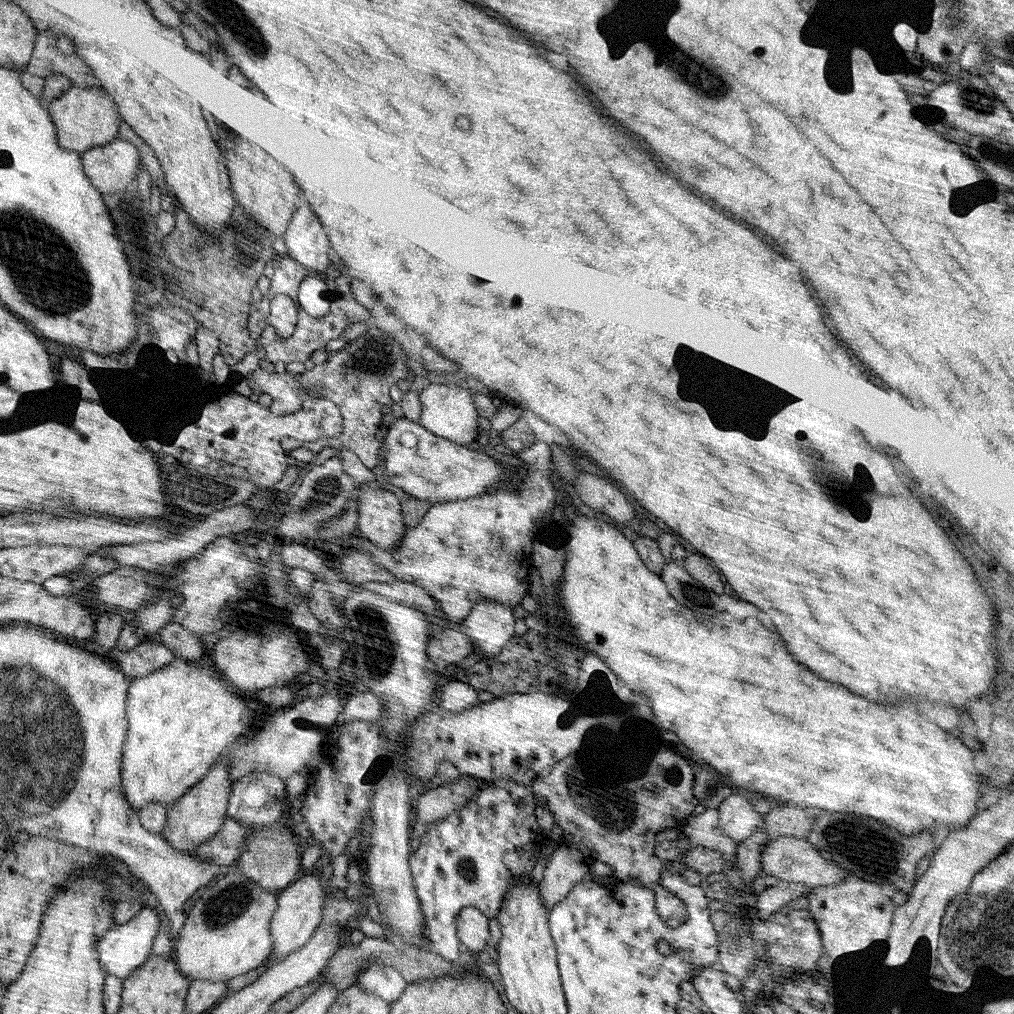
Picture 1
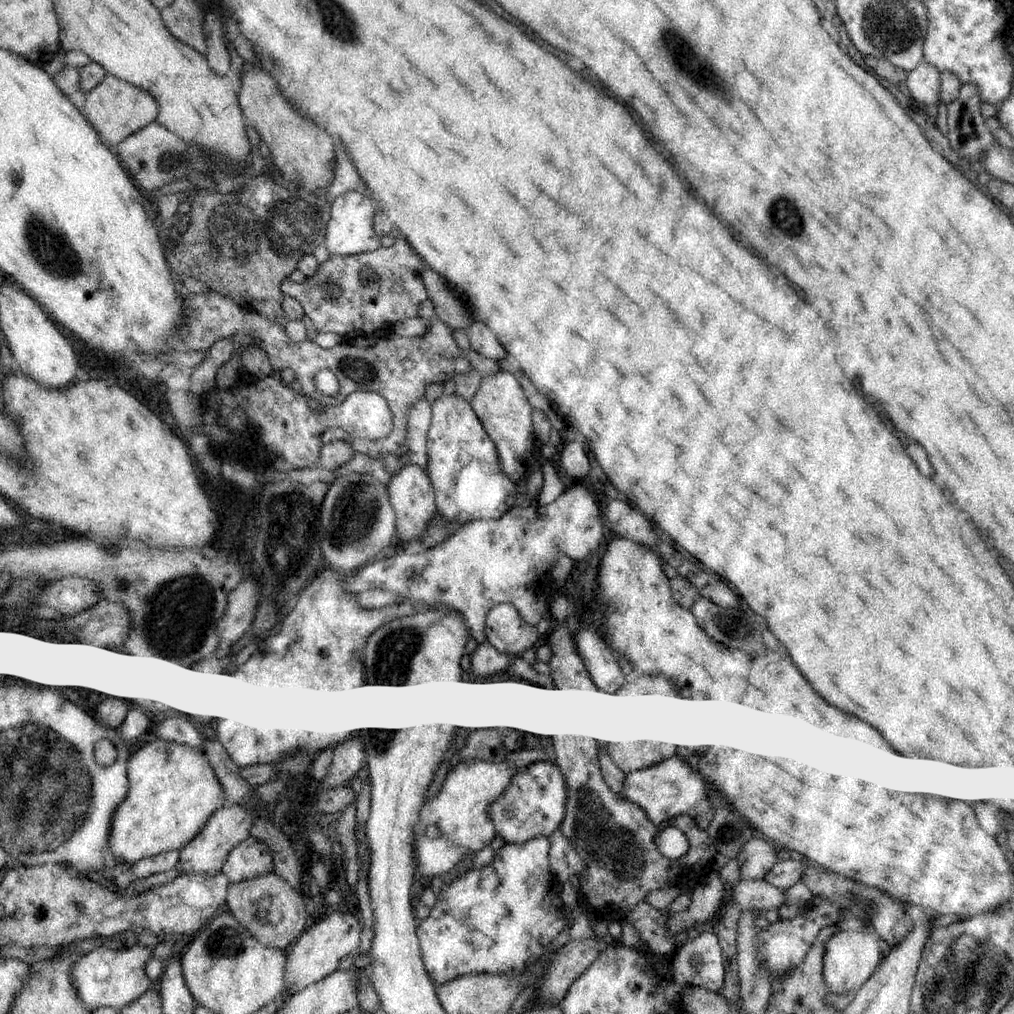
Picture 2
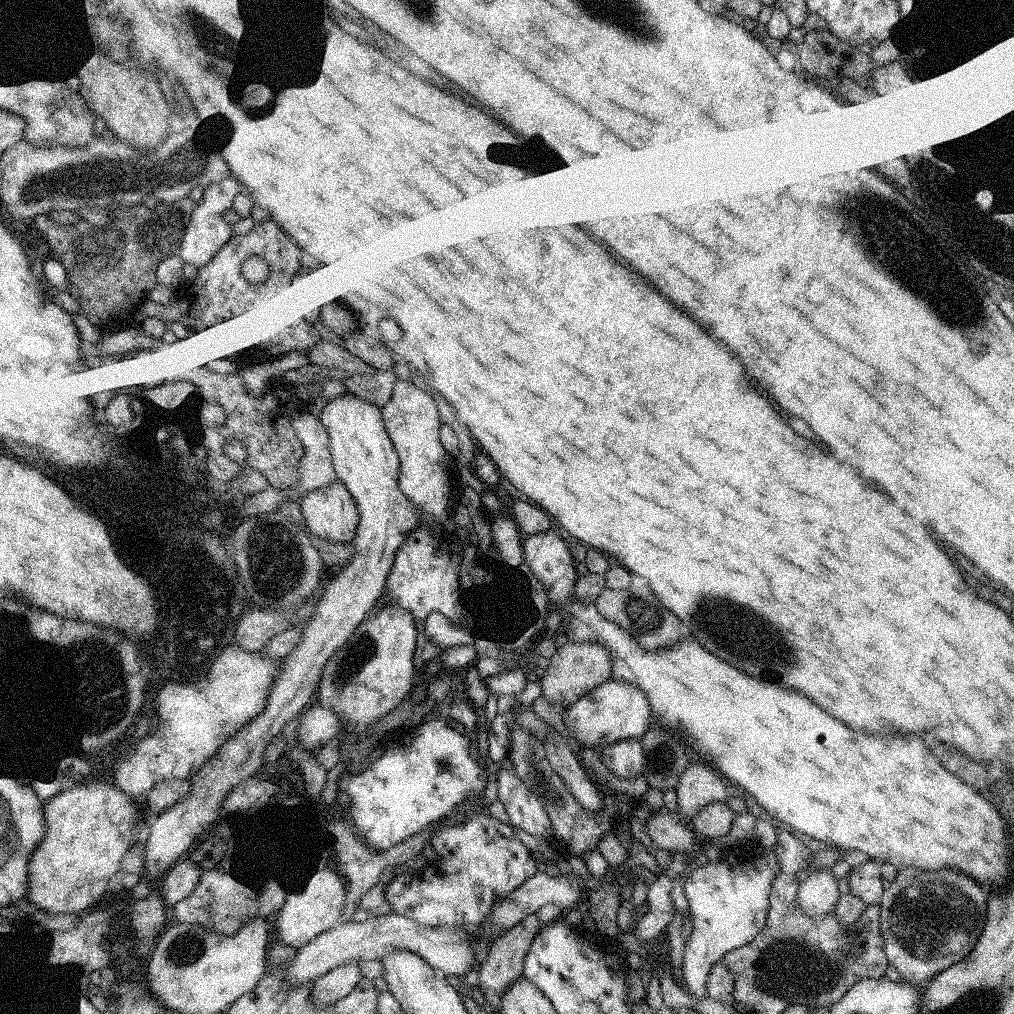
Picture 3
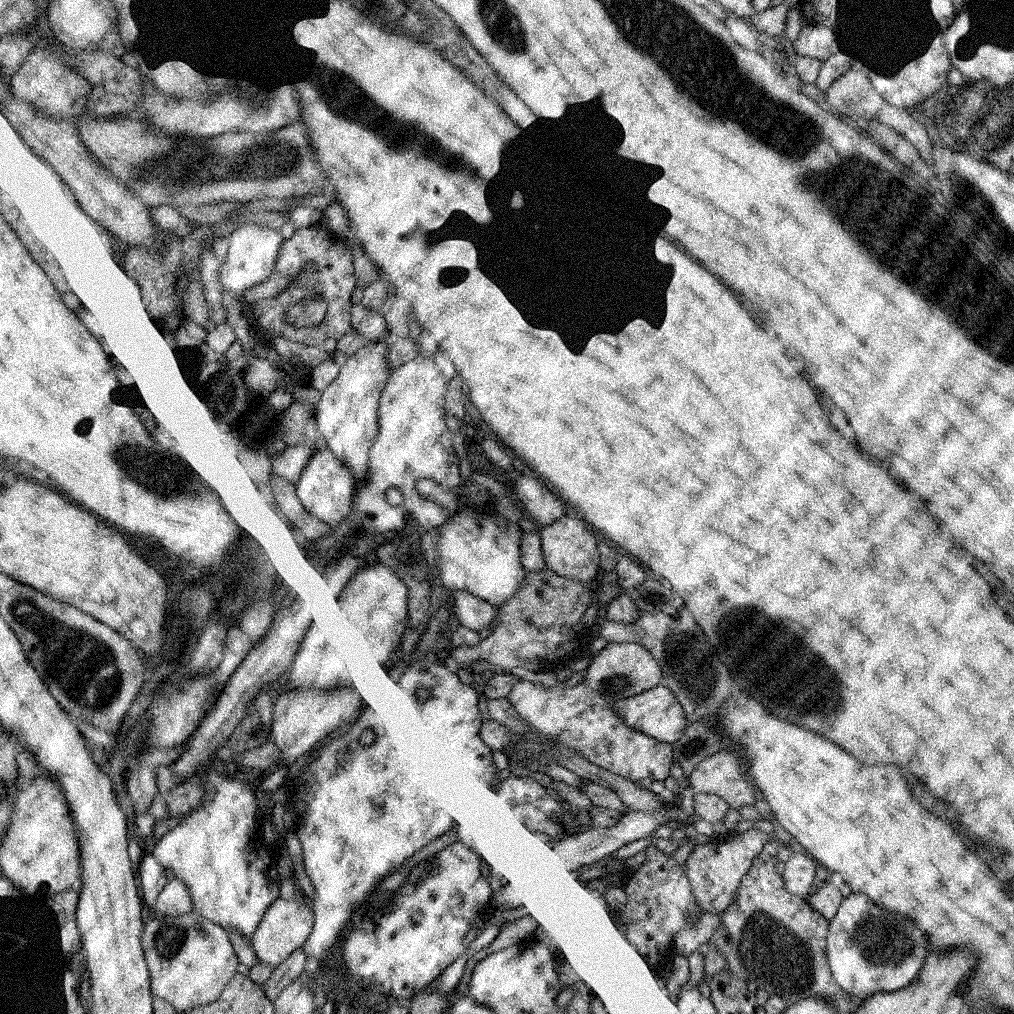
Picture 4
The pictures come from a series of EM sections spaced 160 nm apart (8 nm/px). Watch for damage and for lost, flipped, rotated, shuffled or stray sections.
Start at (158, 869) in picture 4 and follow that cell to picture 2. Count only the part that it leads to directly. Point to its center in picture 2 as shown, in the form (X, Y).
(252, 860)

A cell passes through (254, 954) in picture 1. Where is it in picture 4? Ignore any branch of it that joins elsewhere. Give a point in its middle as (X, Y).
(189, 960)

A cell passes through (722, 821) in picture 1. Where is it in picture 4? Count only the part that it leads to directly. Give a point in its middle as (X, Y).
(717, 775)

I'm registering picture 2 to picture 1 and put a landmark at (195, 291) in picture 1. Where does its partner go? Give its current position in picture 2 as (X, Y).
(222, 271)

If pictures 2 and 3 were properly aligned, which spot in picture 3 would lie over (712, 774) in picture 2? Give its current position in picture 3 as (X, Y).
(631, 705)

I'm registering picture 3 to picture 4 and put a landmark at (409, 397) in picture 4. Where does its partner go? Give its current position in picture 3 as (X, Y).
(411, 416)

